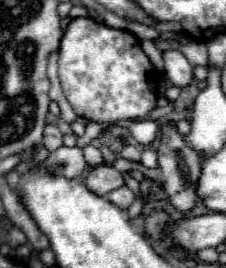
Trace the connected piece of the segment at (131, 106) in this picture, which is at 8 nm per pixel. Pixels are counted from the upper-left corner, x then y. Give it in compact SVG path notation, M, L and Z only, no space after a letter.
M90 17L70 21L60 43L58 75L76 115L92 121L122 121L146 117L156 107L156 69L130 31L100 25Z

